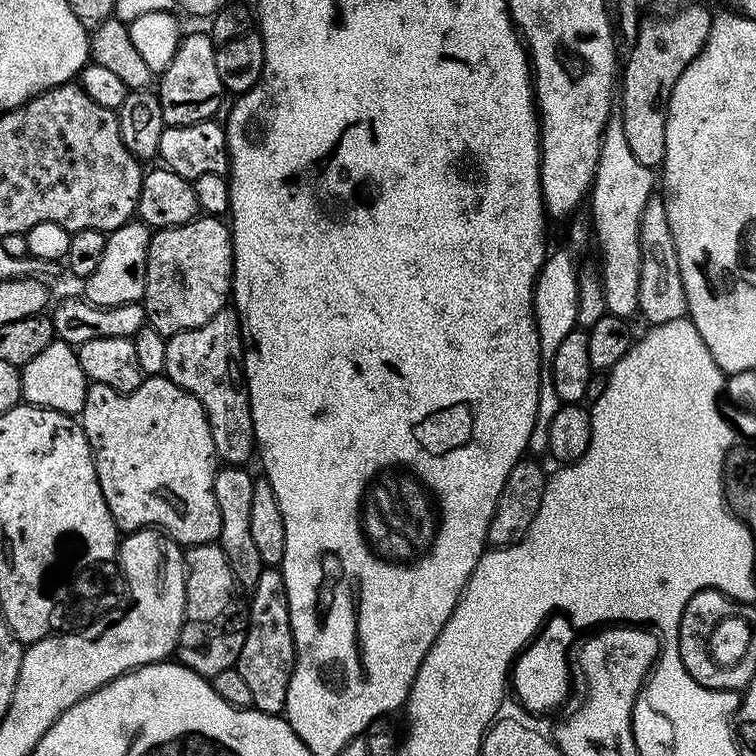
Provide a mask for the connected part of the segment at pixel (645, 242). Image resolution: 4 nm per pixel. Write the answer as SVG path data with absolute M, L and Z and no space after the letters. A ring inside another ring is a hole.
M653 196L643 213L640 226L641 276L639 278L638 310L649 325L661 325L683 319L688 313L685 290L682 286L677 247L666 217L661 197Z

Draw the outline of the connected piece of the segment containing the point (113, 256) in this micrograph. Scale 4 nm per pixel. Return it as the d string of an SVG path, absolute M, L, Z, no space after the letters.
M129 222L107 233L106 250L102 250L102 262L98 262L94 274L82 282L83 299L99 308L113 308L123 304L143 301L146 286L146 258L152 232L147 224Z

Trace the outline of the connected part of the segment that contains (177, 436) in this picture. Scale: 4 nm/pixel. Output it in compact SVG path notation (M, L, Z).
M163 374L145 378L138 386L138 390L126 393L115 392L110 386L89 383L82 413L82 423L96 461L96 473L98 474L98 482L102 486L102 498L106 498L106 506L121 533L138 532L141 528L155 528L167 534L181 546L210 544L219 537L220 511L218 510L218 502L214 498L214 478L218 471L218 460L214 450L214 438L210 434L208 415L204 413L204 407L200 405L198 398L194 398L189 392L179 388L174 381Z

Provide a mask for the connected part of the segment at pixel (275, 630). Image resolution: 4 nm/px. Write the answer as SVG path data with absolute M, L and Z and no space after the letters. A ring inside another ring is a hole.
M265 567L258 578L258 586L251 589L252 605L247 605L248 628L242 654L236 660L236 669L246 678L252 708L279 716L286 706L286 690L290 686L296 665L296 643L290 626L290 606L286 598L286 582L279 567Z

